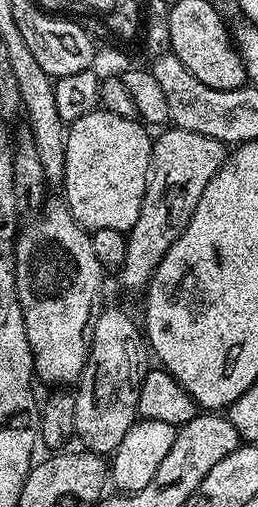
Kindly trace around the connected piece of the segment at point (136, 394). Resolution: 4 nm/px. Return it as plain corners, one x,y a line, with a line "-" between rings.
109,307
100,310
92,326
91,352
73,391
76,399
75,435
86,450
104,457
114,453
125,433
129,433
139,418
141,385
149,370
149,347
140,324
136,320
135,324
121,308

